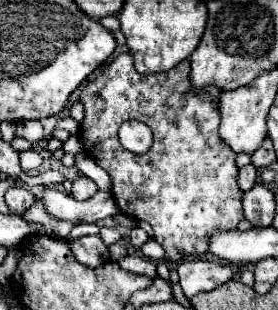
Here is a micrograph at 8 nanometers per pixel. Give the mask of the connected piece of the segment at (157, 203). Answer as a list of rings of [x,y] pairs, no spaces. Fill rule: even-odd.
[[[130,52],[118,54],[116,60],[112,60],[92,82],[88,82],[82,92],[80,100],[86,108],[86,116],[80,124],[80,142],[84,146],[84,152],[88,158],[92,158],[96,164],[100,164],[112,180],[112,196],[118,204],[118,208],[134,218],[134,220],[146,220],[156,234],[156,240],[166,250],[168,262],[180,262],[188,256],[206,254],[206,234],[214,228],[236,228],[240,220],[244,220],[244,208],[242,208],[242,190],[238,188],[238,166],[236,166],[236,154],[226,148],[220,142],[218,136],[218,94],[220,88],[192,88],[190,82],[190,60],[182,60],[168,72],[142,76],[136,72],[132,64]],[[126,120],[138,120],[152,128],[154,144],[146,154],[134,154],[122,148],[118,142],[118,128]]]

